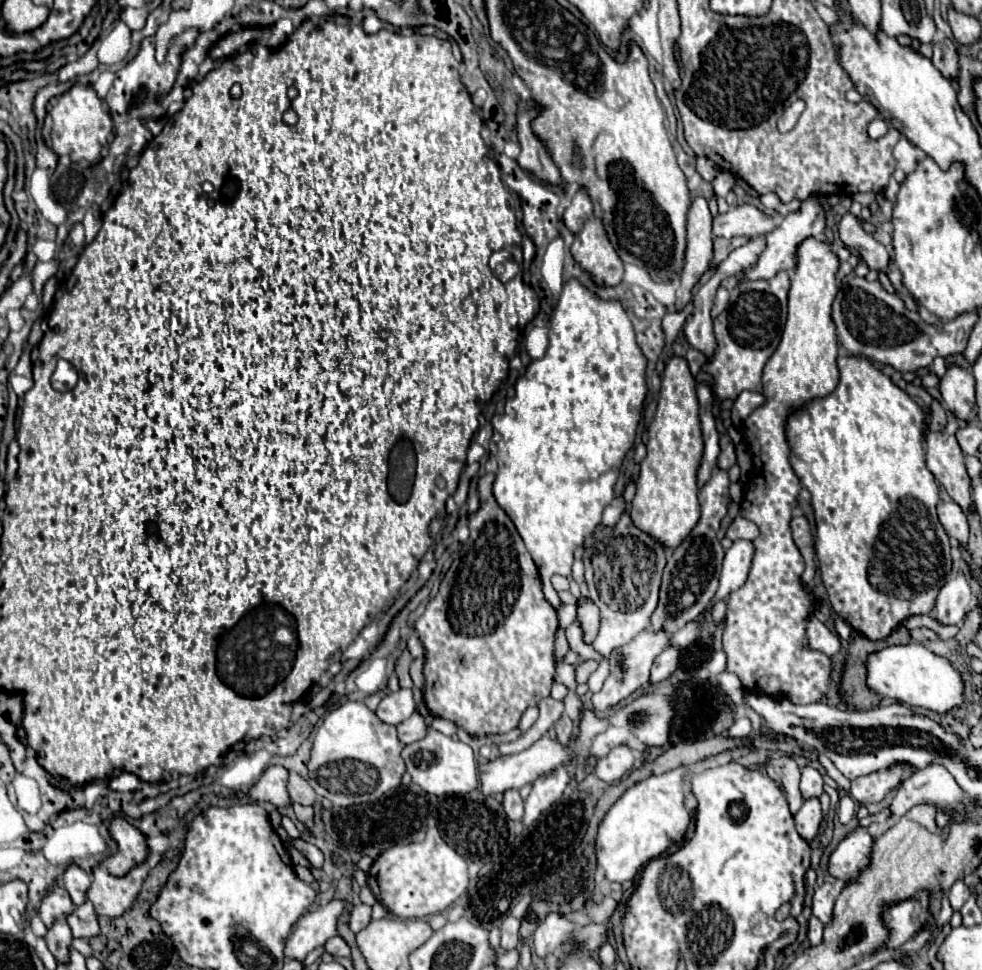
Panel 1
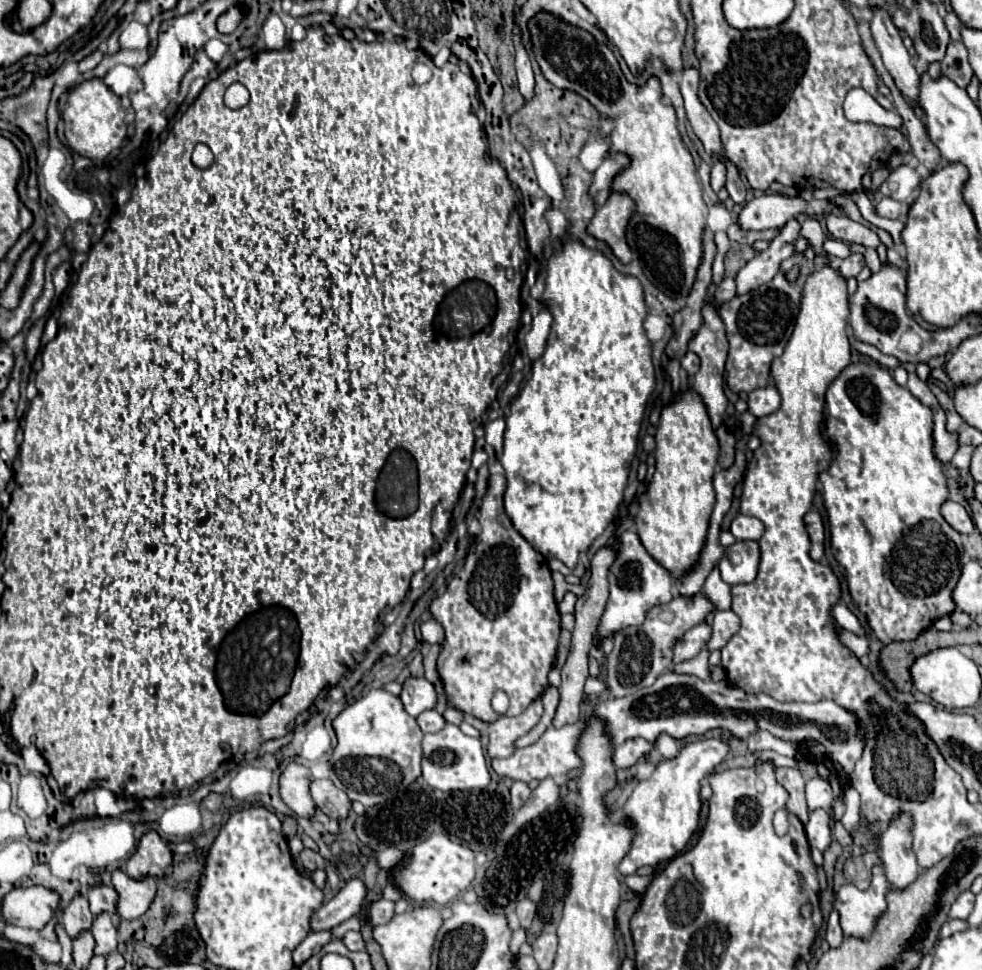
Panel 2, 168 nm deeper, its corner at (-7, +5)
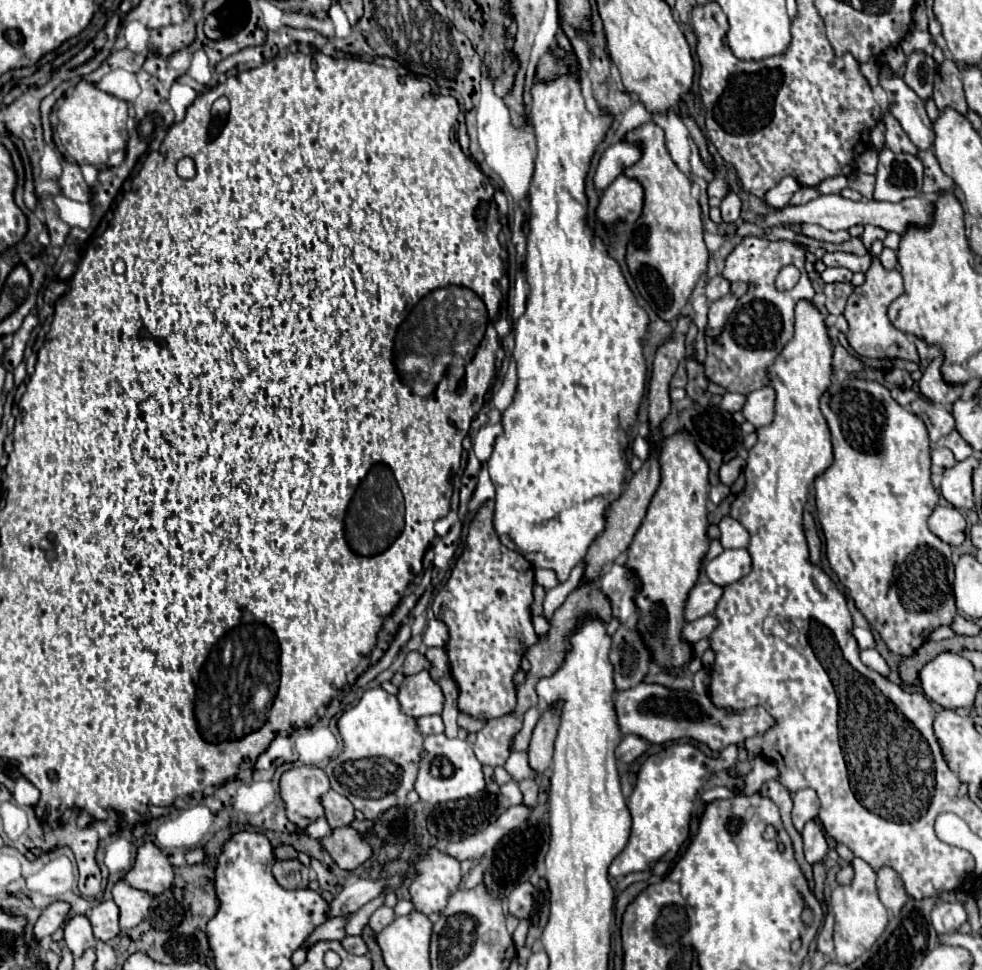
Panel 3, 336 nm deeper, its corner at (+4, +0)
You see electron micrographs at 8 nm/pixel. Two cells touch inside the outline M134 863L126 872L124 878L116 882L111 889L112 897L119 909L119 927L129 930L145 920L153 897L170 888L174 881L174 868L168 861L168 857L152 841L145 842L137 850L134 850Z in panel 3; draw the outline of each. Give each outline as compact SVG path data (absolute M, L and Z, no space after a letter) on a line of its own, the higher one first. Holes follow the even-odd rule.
M145 842L133 854L134 863L123 878L131 888L148 892L153 897L170 888L174 881L174 868L155 843Z
M123 879L116 882L111 890L119 909L120 929L129 930L145 920L153 902L151 894L131 888Z

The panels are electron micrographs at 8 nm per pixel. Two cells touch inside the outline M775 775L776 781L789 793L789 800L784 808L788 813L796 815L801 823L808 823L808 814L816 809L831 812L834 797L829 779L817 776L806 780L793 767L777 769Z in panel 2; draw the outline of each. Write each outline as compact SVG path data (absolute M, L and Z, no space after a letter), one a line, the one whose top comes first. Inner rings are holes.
M793 767L777 769L776 781L789 793L789 800L785 804L788 813L793 813L800 819L801 823L808 823L808 808L806 802L806 779L801 772Z
M819 776L806 780L806 802L809 813L816 809L831 812L834 797L829 783L829 779L822 779Z

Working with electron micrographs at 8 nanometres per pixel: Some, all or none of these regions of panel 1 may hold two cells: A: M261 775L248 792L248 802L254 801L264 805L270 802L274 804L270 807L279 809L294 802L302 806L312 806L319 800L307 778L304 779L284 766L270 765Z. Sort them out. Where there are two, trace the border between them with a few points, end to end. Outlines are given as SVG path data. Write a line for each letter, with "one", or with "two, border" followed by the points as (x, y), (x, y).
A: two, border (289, 771), (286, 777), (286, 791), (291, 802)

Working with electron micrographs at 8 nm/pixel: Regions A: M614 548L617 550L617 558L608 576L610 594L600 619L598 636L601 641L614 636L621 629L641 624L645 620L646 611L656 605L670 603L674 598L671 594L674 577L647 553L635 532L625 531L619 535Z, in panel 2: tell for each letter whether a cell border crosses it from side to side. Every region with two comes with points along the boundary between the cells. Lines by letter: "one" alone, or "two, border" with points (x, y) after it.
A: one

